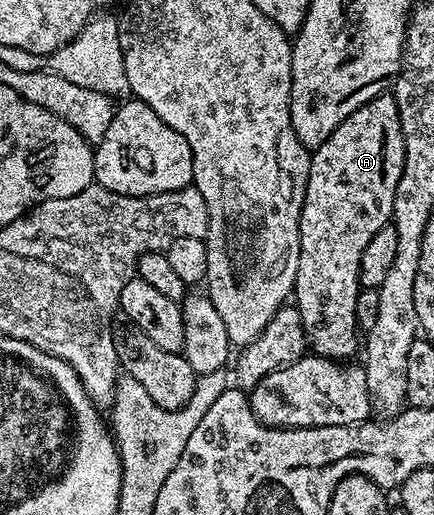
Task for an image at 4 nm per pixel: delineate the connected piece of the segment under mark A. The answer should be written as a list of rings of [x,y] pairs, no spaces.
[[[385,91],[370,99],[346,118],[311,154],[310,175],[306,183],[304,206],[300,216],[300,258],[294,290],[294,304],[302,315],[307,348],[315,356],[341,363],[357,356],[362,345],[355,301],[362,288],[360,264],[362,255],[377,231],[392,219],[394,195],[404,166],[404,140],[398,119],[395,96]]]

